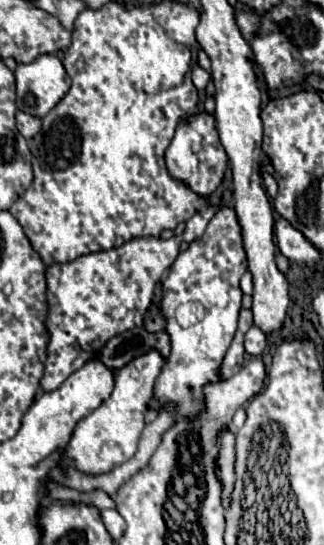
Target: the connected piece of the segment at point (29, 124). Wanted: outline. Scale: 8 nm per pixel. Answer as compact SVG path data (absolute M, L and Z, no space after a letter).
M19 111L19 113L17 113L17 129L19 129L19 133L21 133L25 139L31 139L35 133L39 133L39 129L41 129L41 119L35 117L35 115L29 115L29 113Z

